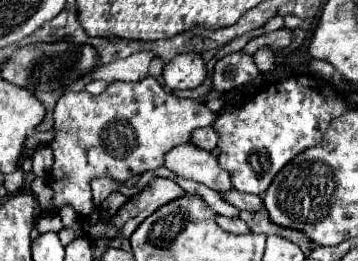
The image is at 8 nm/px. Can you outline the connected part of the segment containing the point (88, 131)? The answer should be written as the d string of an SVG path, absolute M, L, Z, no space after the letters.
M145 77L143 81L113 81L101 95L89 95L87 91L79 91L81 95L73 95L75 91L65 91L55 105L55 137L51 141L51 149L55 151L53 169L49 175L49 187L53 189L53 207L59 211L63 205L71 205L79 215L91 213L91 181L99 177L110 177L124 184L133 175L141 175L145 171L155 171L163 165L163 155L189 141L193 129L209 127L215 119L215 113L209 111L203 103L193 99L179 99L171 91L167 91L155 77Z

